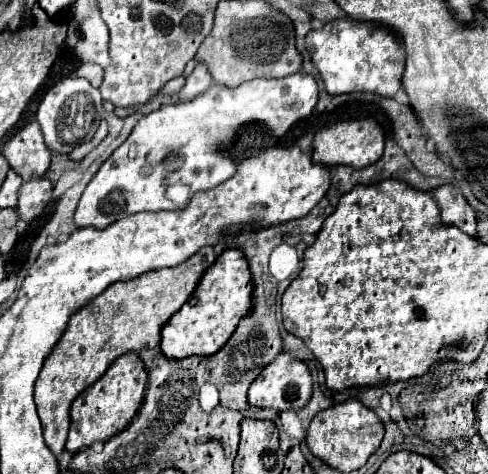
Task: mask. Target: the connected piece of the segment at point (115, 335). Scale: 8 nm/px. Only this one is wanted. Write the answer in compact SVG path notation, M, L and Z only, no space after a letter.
M204 247L204 251L198 251L196 255L180 263L180 267L148 271L146 275L140 275L132 281L114 283L88 305L72 313L62 339L46 357L34 389L34 401L40 403L44 441L56 457L64 451L72 401L92 383L96 383L106 373L110 363L120 355L156 347L160 343L162 325L186 303L204 269L212 265L216 257L218 253L214 247Z

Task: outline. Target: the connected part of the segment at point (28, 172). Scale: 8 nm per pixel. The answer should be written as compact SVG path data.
M36 121L24 125L2 147L2 155L8 159L10 169L16 171L22 181L40 179L50 167L50 151L44 145L40 125Z

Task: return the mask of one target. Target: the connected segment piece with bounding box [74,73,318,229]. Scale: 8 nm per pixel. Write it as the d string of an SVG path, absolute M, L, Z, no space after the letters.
M294 73L294 75L282 77L282 79L246 81L234 89L224 87L224 85L212 85L208 91L204 91L202 95L198 95L192 101L162 105L162 109L156 109L156 111L144 115L132 129L130 137L96 171L96 175L84 189L80 203L76 207L76 213L74 213L76 227L106 229L108 225L116 223L118 219L124 219L134 213L182 209L186 205L186 197L178 197L178 201L172 201L166 197L166 191L176 187L176 183L178 183L178 187L184 187L184 191L188 193L188 199L190 199L194 193L214 189L216 185L230 179L236 171L238 159L222 153L222 147L230 145L230 141L234 139L234 135L238 133L238 129L242 125L262 123L274 137L282 137L296 121L310 117L316 101L318 101L316 81L310 75Z

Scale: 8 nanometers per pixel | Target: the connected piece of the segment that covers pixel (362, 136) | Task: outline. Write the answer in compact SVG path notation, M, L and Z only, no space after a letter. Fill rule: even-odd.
M354 119L354 121L342 121L336 125L330 125L326 129L320 129L314 135L314 151L312 161L320 165L350 165L354 169L364 169L372 163L376 163L382 157L384 151L384 131L374 119Z

